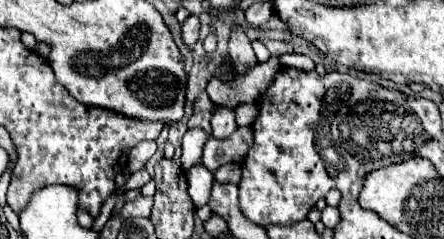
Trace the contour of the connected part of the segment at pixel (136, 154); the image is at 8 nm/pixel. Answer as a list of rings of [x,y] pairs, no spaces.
[[[144,140],[142,144],[136,144],[128,156],[128,168],[130,172],[136,172],[146,166],[146,162],[154,156],[156,152],[156,140]]]

